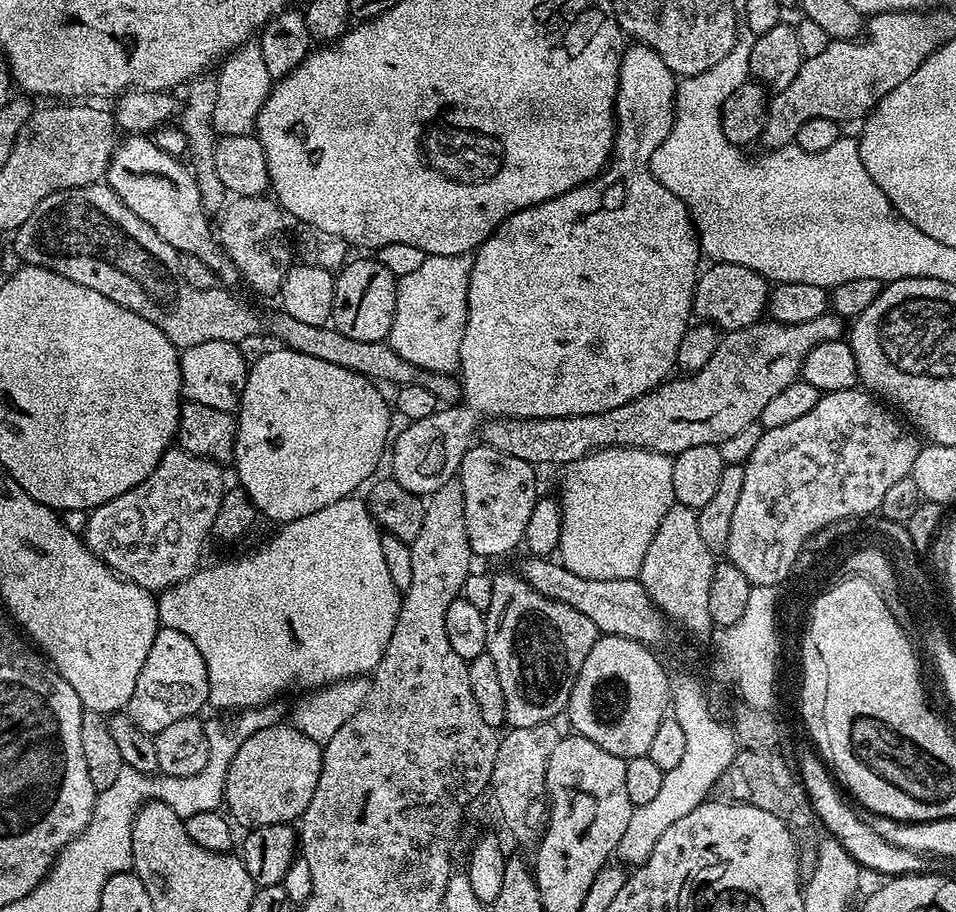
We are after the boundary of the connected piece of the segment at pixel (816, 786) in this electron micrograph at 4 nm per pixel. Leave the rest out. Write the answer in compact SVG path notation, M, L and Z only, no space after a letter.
M809 750L809 752L802 754L800 752L798 763L806 794L809 795L809 800L813 804L813 810L816 811L819 823L822 828L825 828L823 831L827 835L833 836L856 859L861 869L868 871L869 868L872 872L881 872L884 878L915 876L929 871L929 857L910 850L902 850L898 846L890 846L886 842L886 838L882 838L878 834L874 834L874 830L870 830L867 819L863 815L860 817L859 814L861 815L861 813L849 803L845 793L838 787L829 765L815 751Z

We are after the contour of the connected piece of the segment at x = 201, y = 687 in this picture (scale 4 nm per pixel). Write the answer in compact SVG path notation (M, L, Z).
M161 627L150 646L150 654L146 654L146 662L142 662L142 674L138 674L138 686L134 686L126 714L142 731L149 734L161 732L174 722L182 722L182 718L196 716L199 708L208 704L208 686L206 666L202 662L202 654L198 654L198 646L194 646L186 634Z

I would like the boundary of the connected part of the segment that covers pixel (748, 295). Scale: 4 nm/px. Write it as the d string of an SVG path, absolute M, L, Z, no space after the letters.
M709 263L696 281L692 310L697 321L714 324L721 333L727 334L757 323L765 315L769 291L770 282L765 276L746 266Z

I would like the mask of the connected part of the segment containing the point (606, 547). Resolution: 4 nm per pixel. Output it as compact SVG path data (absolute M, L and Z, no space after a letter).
M599 448L567 465L558 559L578 578L634 580L666 510L674 503L673 457L648 448Z

